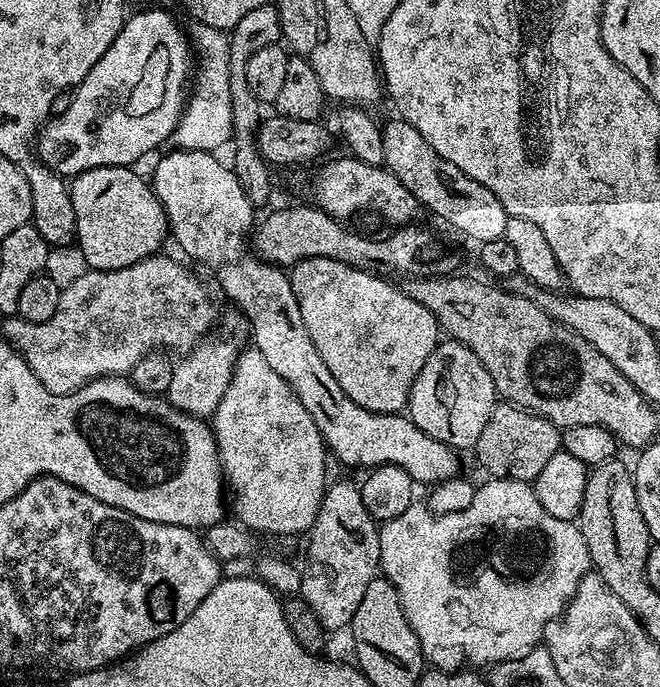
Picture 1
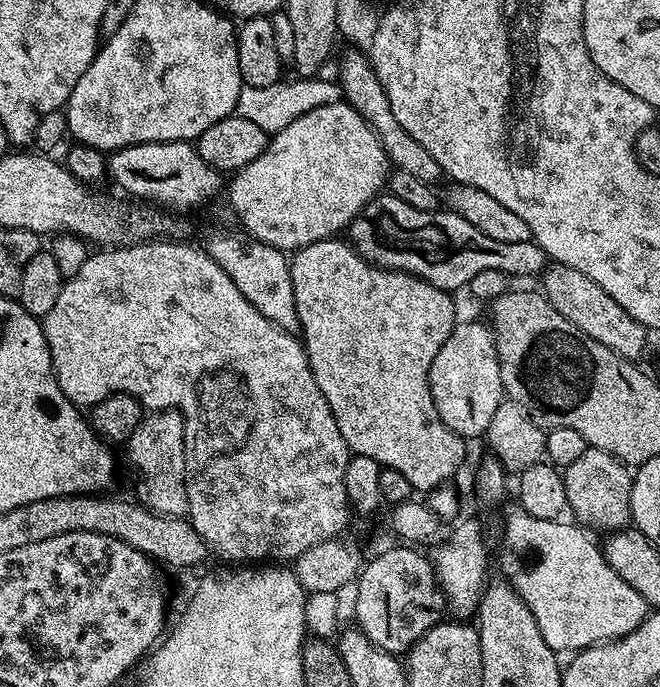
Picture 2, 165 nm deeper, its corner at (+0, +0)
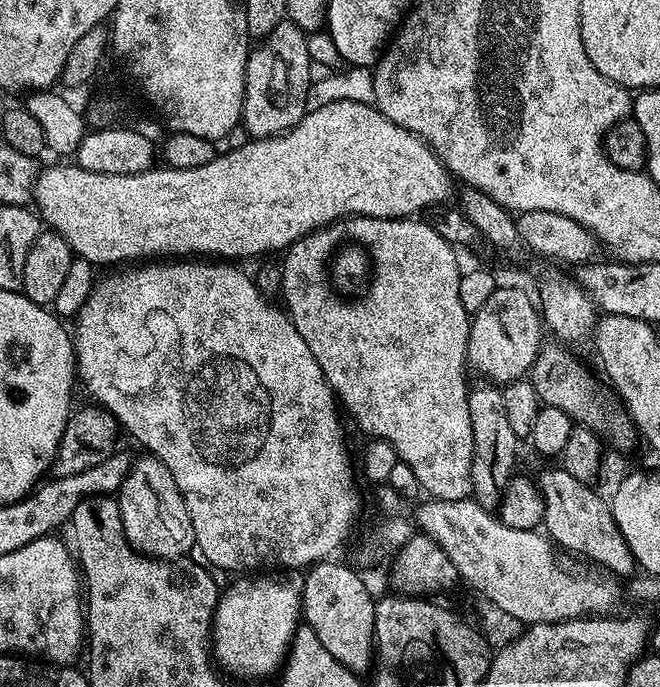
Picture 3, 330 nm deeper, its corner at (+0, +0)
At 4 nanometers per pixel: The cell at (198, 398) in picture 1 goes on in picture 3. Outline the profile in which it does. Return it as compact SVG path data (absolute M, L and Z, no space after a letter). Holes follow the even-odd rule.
M140 454L133 459L132 469L122 482L118 499L124 533L128 543L137 552L161 560L170 560L193 551L192 523L186 510L186 502L178 486L174 486L170 470L166 470L166 466L157 456Z

